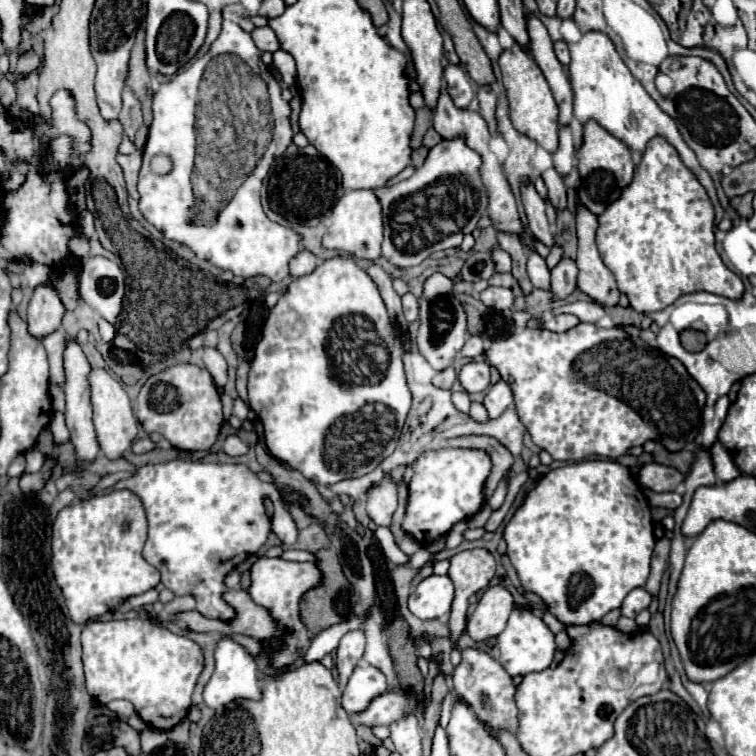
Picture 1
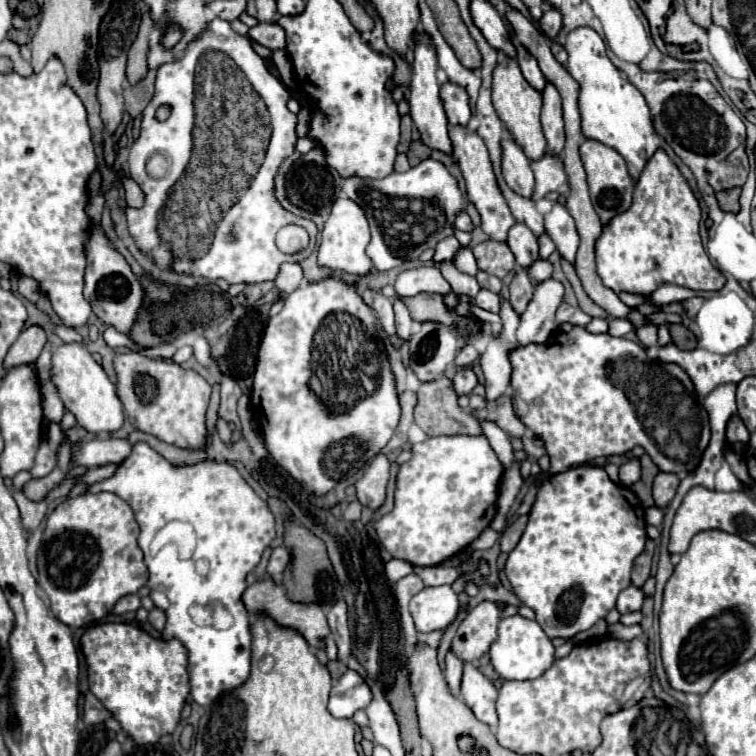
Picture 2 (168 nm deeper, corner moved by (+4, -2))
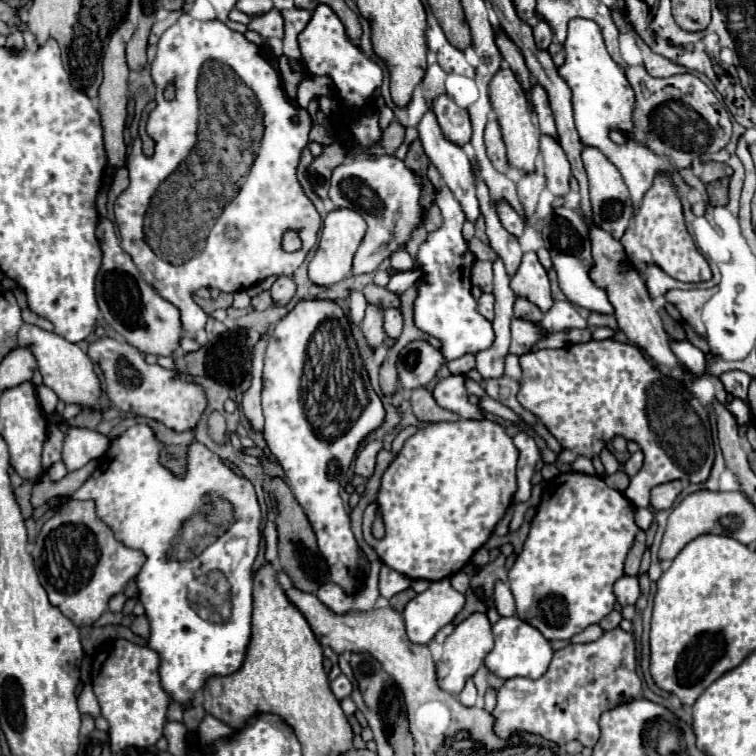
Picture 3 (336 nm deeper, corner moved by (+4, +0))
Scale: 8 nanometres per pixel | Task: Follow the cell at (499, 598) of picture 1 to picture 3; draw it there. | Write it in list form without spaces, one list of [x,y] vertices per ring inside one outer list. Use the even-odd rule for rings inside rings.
[[[473,614],[465,622],[461,622],[443,642],[443,656],[435,664],[437,668],[437,682],[439,686],[449,694],[459,694],[461,688],[465,688],[465,682],[479,670],[483,664],[483,658],[493,648],[493,634],[491,624],[485,614]]]

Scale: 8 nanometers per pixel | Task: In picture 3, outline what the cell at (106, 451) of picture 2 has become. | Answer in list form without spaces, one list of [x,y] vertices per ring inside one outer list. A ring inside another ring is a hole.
[[[59,426],[65,432],[63,464],[69,472],[83,468],[89,460],[97,460],[109,448],[109,438],[87,428]]]

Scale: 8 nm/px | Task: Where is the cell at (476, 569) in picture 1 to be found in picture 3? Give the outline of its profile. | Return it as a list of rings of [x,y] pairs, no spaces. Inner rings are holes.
[[[471,680],[465,684],[463,692],[459,694],[459,702],[463,706],[475,706],[475,702],[477,702],[477,690],[475,690],[475,684]]]

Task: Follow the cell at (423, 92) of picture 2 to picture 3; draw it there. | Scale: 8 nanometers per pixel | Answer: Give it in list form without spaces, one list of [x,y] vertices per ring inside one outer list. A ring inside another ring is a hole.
[[[431,110],[423,116],[423,120],[419,124],[419,136],[421,136],[421,142],[423,142],[425,154],[429,156],[431,164],[439,170],[443,182],[453,192],[455,200],[461,204],[461,208],[465,212],[465,218],[475,224],[481,212],[479,212],[479,202],[477,202],[477,196],[475,196],[475,170],[473,170],[473,162],[467,158],[467,154],[457,144],[445,140],[445,136],[443,136],[437,120],[435,120],[435,114]]]

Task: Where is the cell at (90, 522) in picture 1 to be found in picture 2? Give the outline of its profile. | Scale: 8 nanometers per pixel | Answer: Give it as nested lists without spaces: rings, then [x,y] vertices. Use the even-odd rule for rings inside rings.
[[[87,492],[77,498],[67,498],[49,514],[43,542],[37,552],[37,570],[39,584],[51,600],[51,610],[63,624],[71,628],[95,624],[111,612],[121,596],[135,594],[147,584],[147,566],[143,562],[143,552],[137,546],[137,538],[139,524],[135,520],[135,512],[125,500],[111,492]]]

